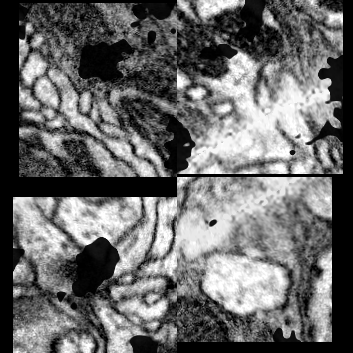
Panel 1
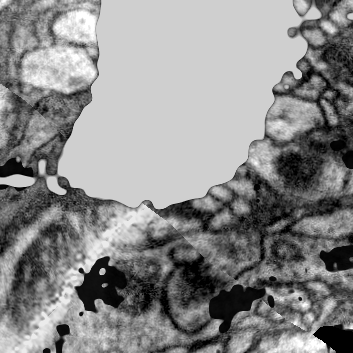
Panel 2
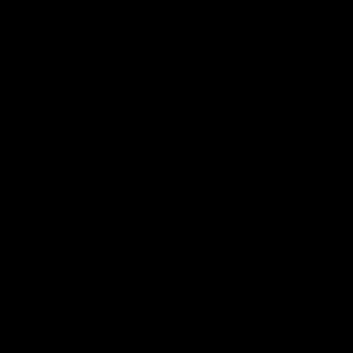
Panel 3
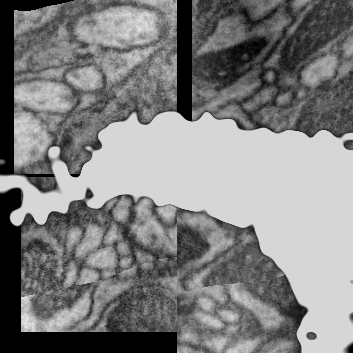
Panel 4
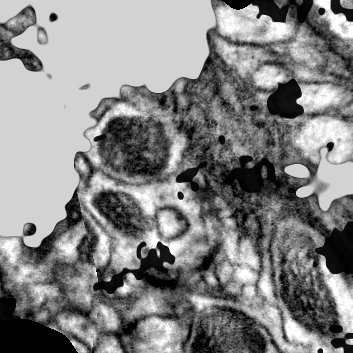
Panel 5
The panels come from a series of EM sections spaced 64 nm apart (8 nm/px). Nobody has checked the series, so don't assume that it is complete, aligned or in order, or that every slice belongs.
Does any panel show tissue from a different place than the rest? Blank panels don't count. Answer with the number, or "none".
none

